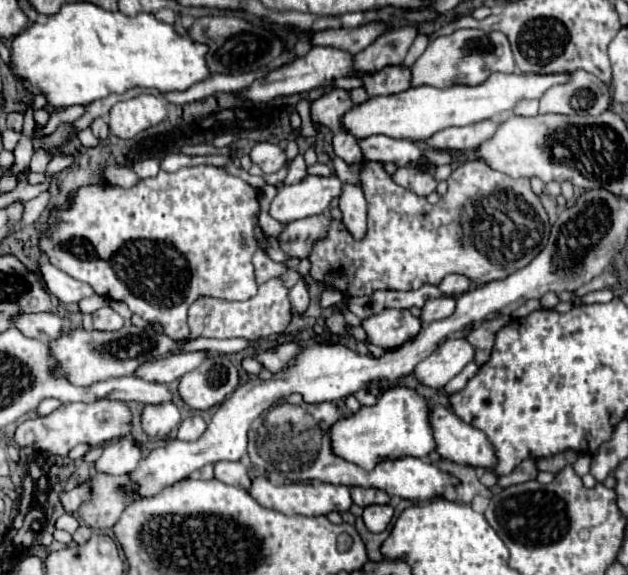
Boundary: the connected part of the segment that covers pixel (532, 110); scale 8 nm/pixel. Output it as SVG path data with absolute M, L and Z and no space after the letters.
M520 100L514 110L514 114L522 114L522 116L536 116L538 114L538 100Z

